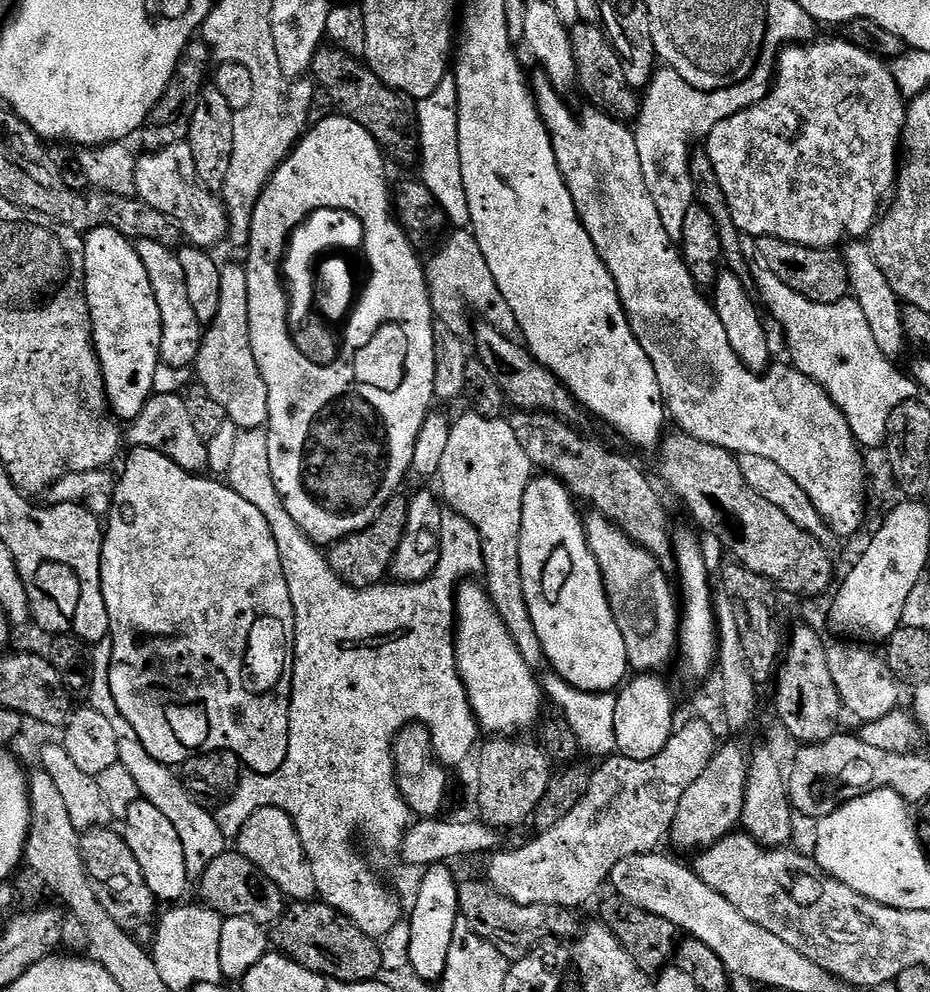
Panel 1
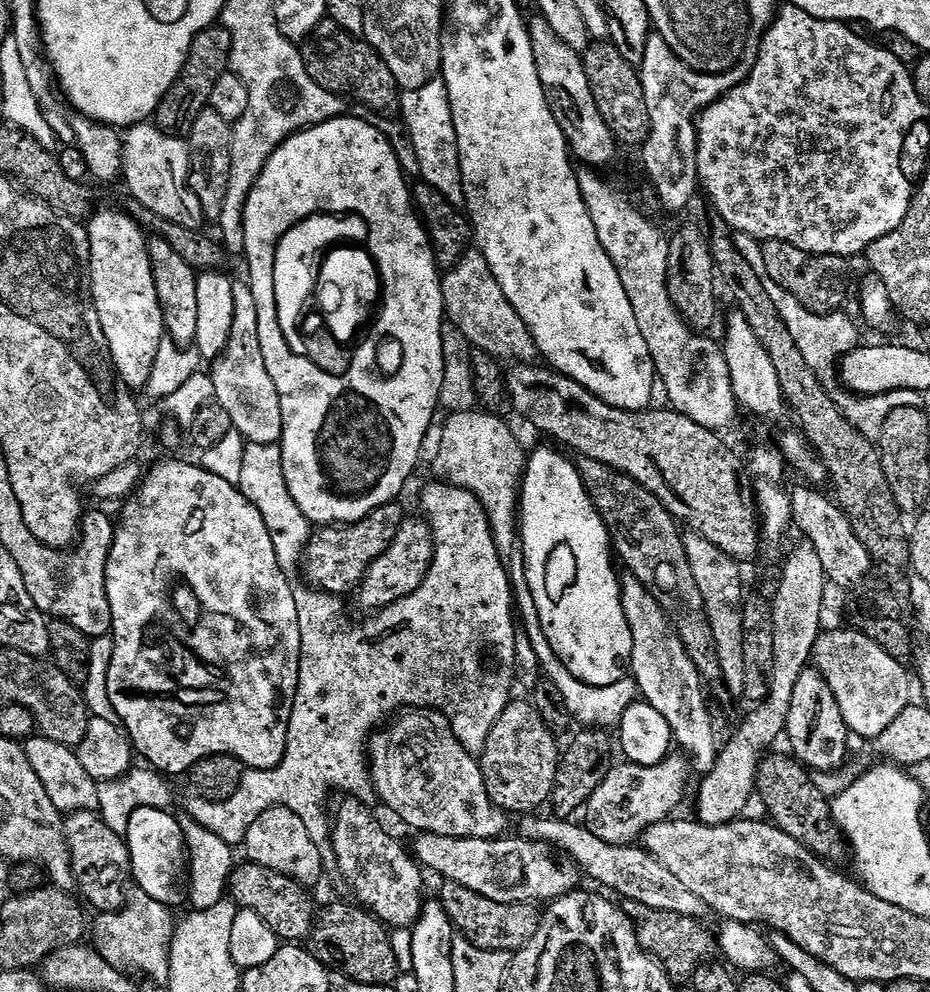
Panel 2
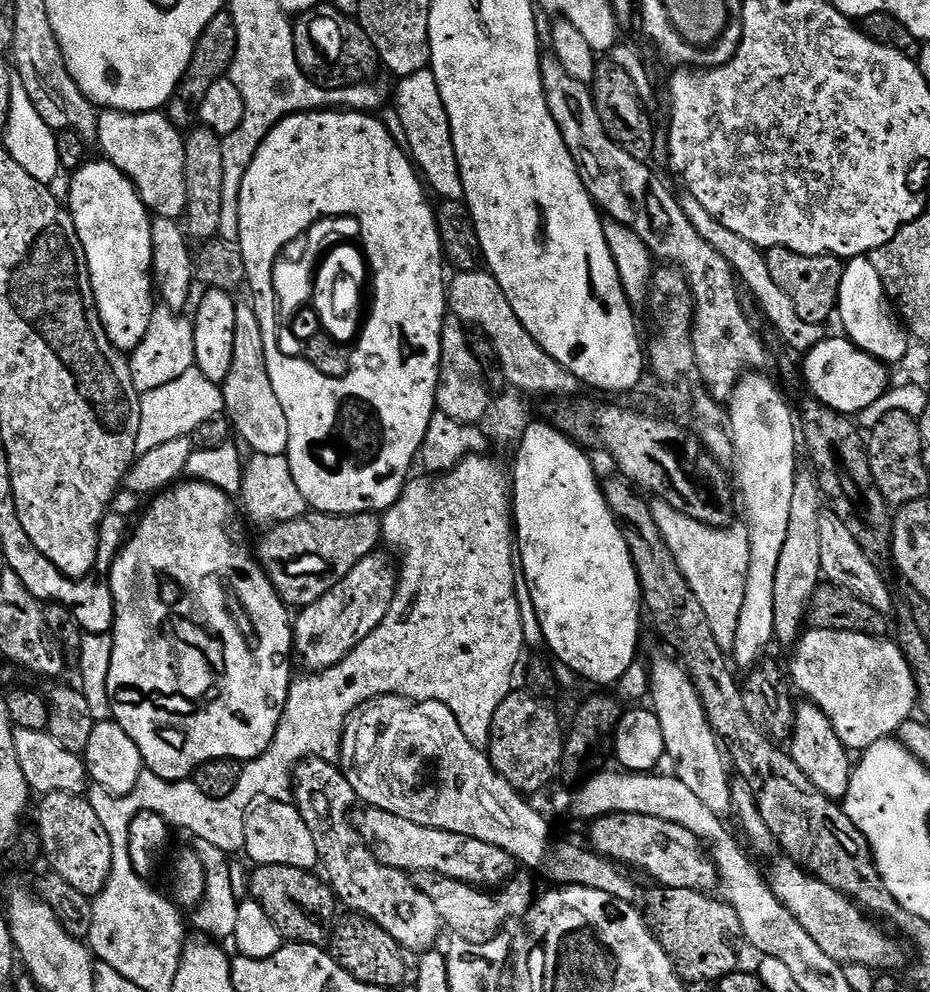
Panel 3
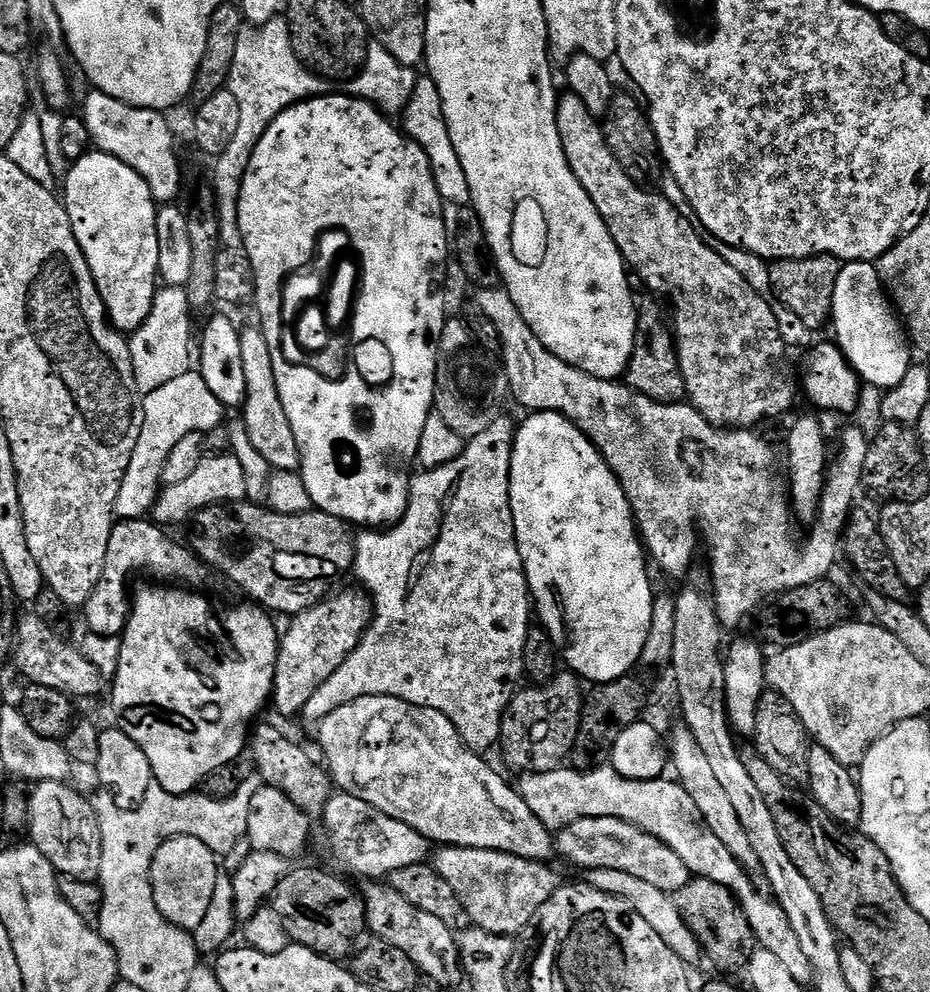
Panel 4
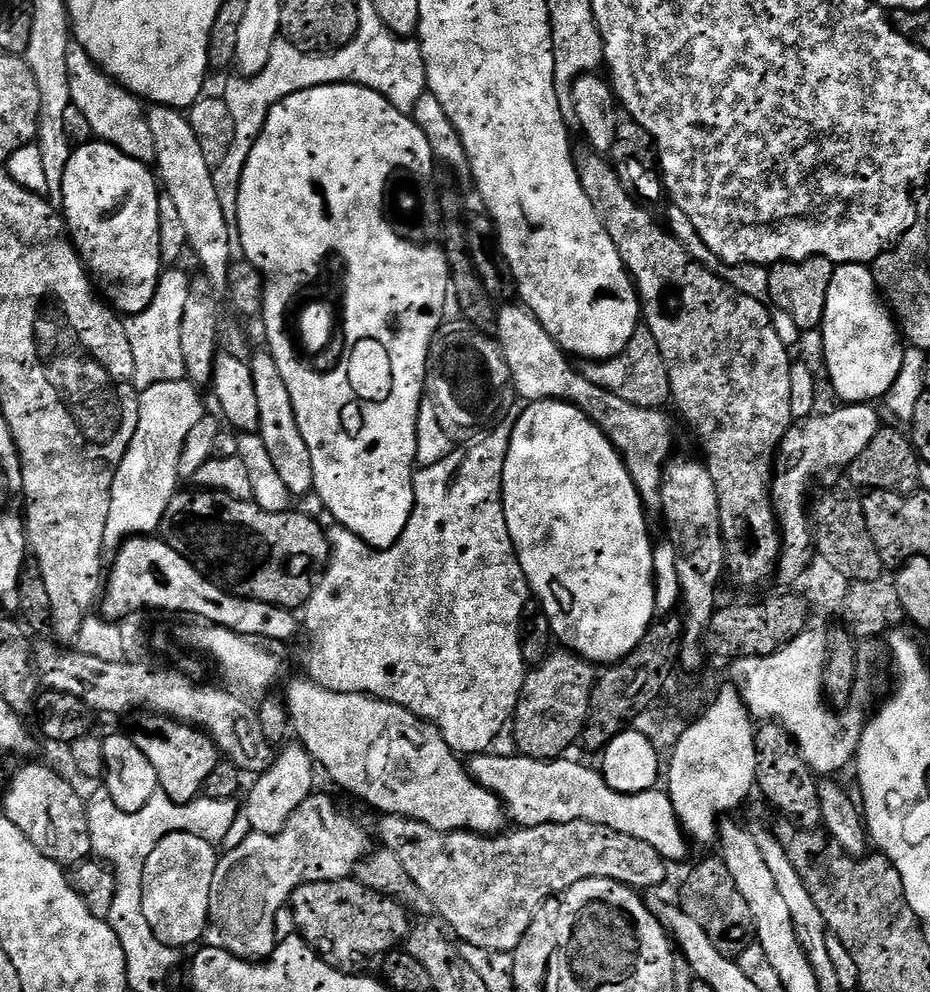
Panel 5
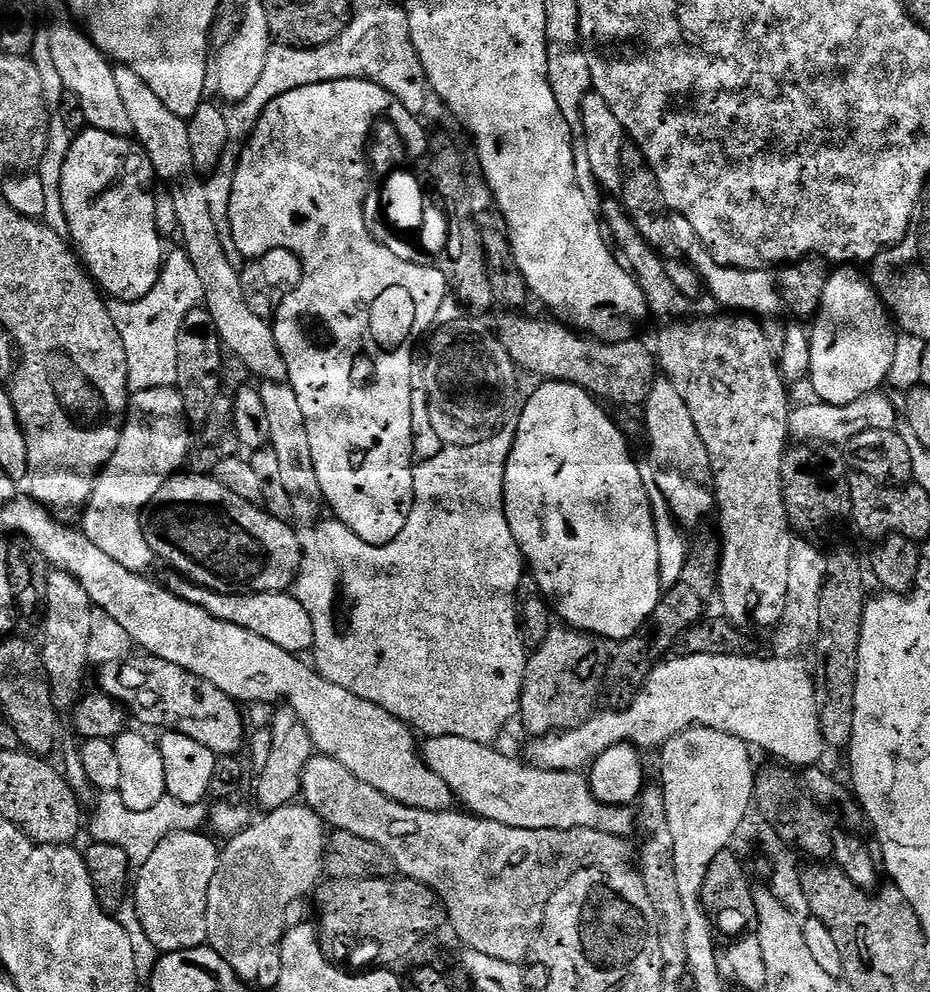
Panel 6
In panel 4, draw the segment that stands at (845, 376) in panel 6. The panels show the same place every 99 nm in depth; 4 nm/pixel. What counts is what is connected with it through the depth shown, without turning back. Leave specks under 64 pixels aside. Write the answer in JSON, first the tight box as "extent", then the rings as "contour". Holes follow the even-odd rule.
{"extent":[830,260,914,390],"contour":[[[853,260],[841,267],[838,286],[834,286],[830,328],[836,331],[835,345],[865,385],[891,390],[909,379],[914,367],[913,349],[903,323],[886,303],[884,285],[876,273],[875,263]]]}

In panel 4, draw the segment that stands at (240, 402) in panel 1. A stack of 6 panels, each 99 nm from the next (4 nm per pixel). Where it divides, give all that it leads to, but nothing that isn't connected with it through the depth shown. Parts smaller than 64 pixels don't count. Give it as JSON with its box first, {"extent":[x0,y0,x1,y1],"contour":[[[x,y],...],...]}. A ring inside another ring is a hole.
{"extent":[240,327,300,472],"contour":[[[245,327],[241,331],[240,341],[246,388],[246,398],[242,405],[243,431],[248,432],[254,449],[266,458],[272,470],[296,472],[300,466],[300,451],[298,442],[294,438],[294,430],[290,430],[290,418],[286,418],[286,410],[282,410],[282,398],[278,394],[278,386],[274,378],[272,351],[268,345],[268,337],[259,327],[248,329]]]}

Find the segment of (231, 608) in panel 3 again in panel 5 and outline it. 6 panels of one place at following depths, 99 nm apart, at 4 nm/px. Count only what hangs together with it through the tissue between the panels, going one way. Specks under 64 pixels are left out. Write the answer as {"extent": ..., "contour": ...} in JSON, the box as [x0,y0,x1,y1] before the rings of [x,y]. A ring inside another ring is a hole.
{"extent":[131,711,218,804],"contour":[[[141,711],[132,718],[131,738],[138,750],[150,758],[150,766],[154,766],[158,774],[159,791],[179,804],[188,804],[197,799],[206,778],[210,778],[210,770],[214,770],[218,762],[216,743],[200,729],[193,728],[191,724],[182,724],[179,720],[171,720],[168,716]]]}

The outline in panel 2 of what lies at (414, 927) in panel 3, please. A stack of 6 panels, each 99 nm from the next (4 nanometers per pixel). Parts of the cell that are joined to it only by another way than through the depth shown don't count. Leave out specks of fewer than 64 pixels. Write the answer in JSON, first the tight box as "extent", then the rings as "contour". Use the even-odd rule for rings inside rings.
{"extent":[330,798,426,929],"contour":[[[344,798],[340,809],[334,812],[334,819],[330,824],[330,839],[332,841],[332,854],[334,864],[340,867],[346,883],[352,887],[355,903],[359,907],[369,911],[381,924],[389,929],[411,929],[420,916],[420,910],[424,906],[426,893],[424,893],[424,876],[419,863],[414,859],[413,853],[407,847],[404,848],[376,821],[376,816],[360,801],[360,798]]]}

